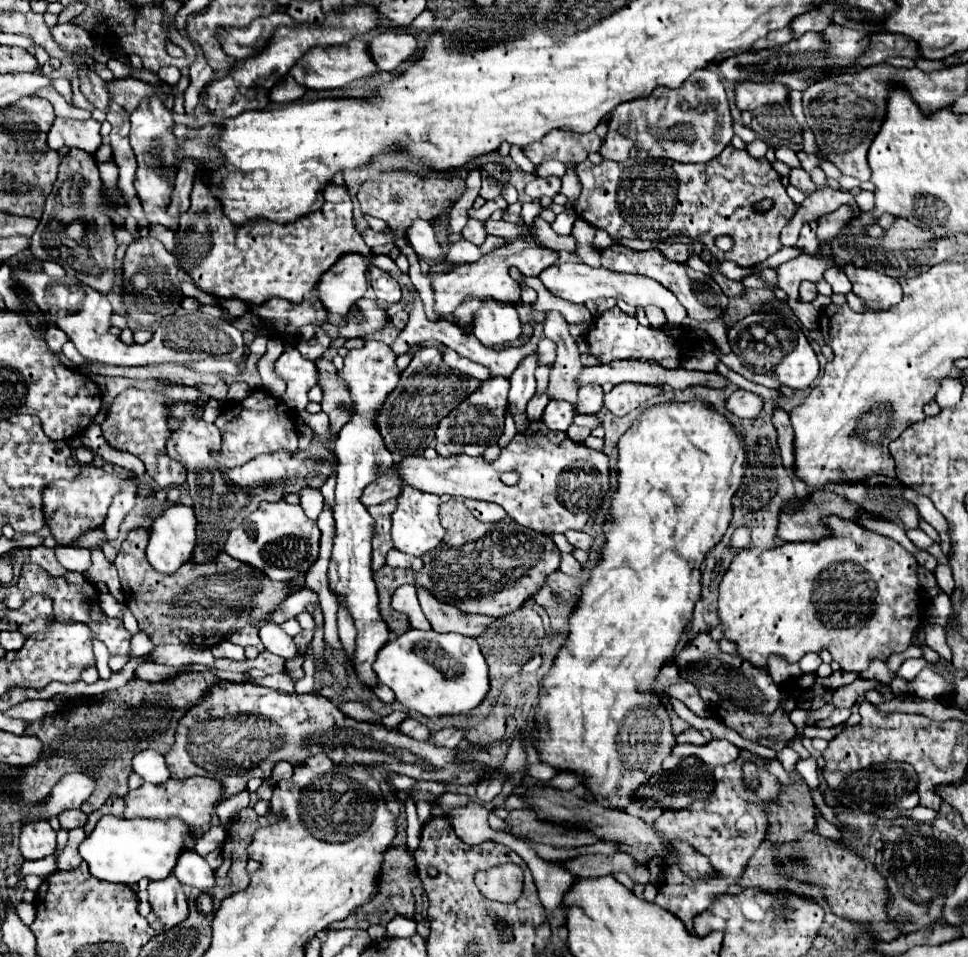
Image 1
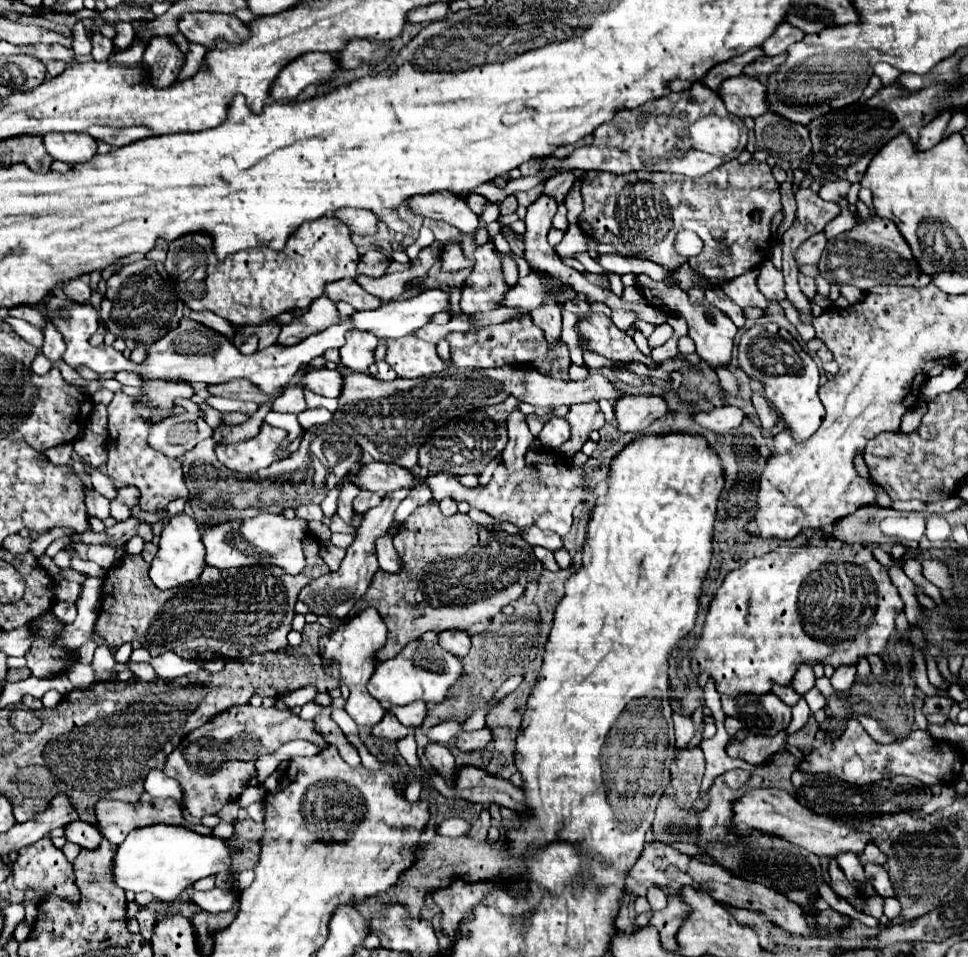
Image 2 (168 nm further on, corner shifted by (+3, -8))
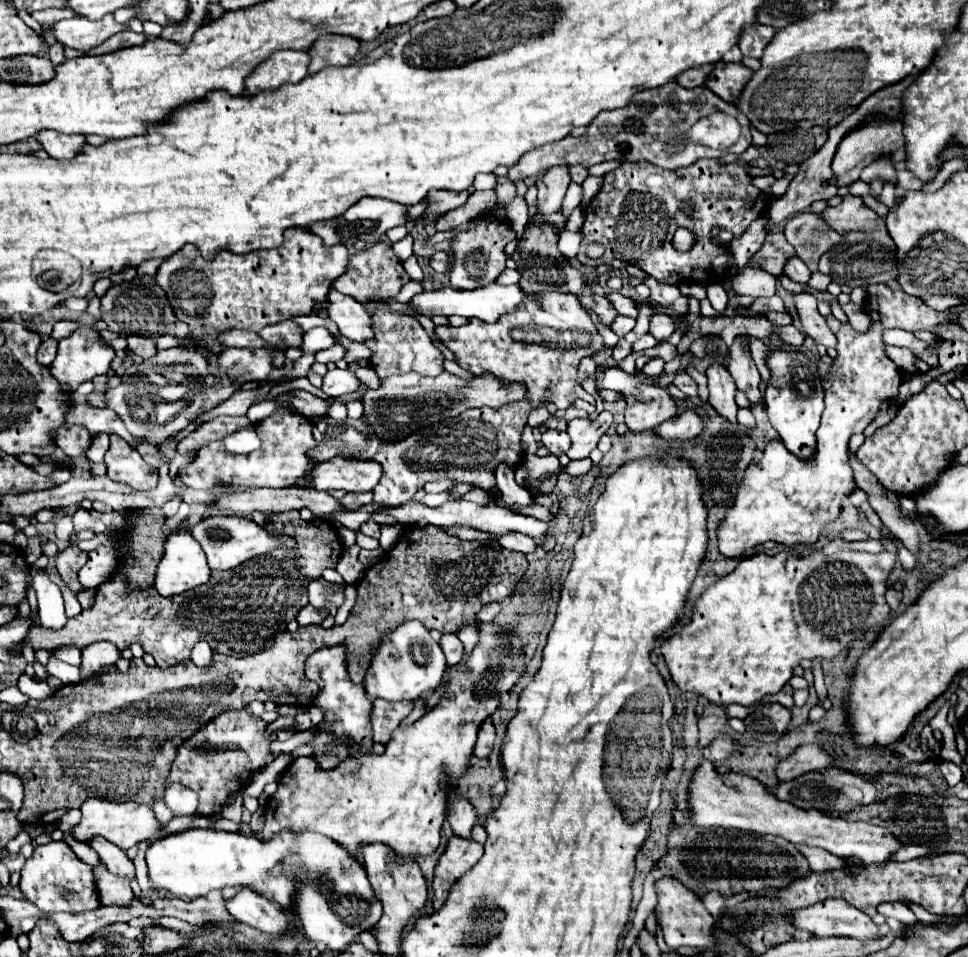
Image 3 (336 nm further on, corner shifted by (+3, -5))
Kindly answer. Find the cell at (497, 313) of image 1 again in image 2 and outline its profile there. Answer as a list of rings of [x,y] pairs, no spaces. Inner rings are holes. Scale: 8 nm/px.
[[[485,243],[475,249],[475,269],[461,289],[461,309],[465,315],[497,309],[497,301],[505,297],[507,283],[501,275],[501,263],[493,253],[493,245]]]

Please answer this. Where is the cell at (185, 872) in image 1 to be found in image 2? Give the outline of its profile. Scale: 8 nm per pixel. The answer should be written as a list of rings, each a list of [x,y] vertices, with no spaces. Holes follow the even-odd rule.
[[[213,887],[211,891],[189,889],[189,899],[209,913],[219,913],[219,911],[229,911],[231,905],[237,901],[237,895],[233,895],[231,891],[223,891],[219,887]]]

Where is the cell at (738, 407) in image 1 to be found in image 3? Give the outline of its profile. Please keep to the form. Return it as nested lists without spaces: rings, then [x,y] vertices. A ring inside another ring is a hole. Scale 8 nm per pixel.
[[[685,410],[681,416],[675,416],[667,422],[661,422],[653,428],[653,432],[663,440],[687,440],[695,438],[703,430],[703,420],[693,412]]]

